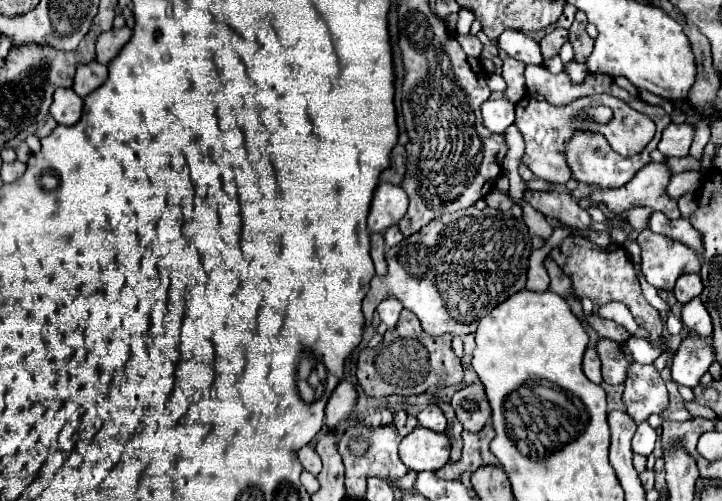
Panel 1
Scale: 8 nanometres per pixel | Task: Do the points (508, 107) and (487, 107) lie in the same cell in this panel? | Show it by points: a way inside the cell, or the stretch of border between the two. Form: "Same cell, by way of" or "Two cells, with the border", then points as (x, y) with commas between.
Same cell, by way of (498, 106)

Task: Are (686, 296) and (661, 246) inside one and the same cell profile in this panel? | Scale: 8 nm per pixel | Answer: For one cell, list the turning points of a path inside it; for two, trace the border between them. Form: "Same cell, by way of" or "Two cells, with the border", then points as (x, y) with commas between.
Two cells, with the border (673, 291), (676, 280), (682, 274), (699, 273)

